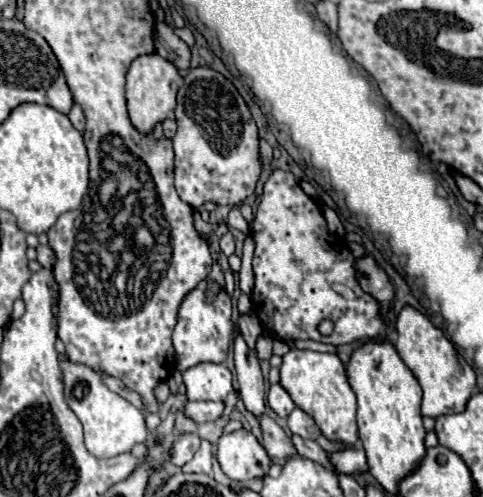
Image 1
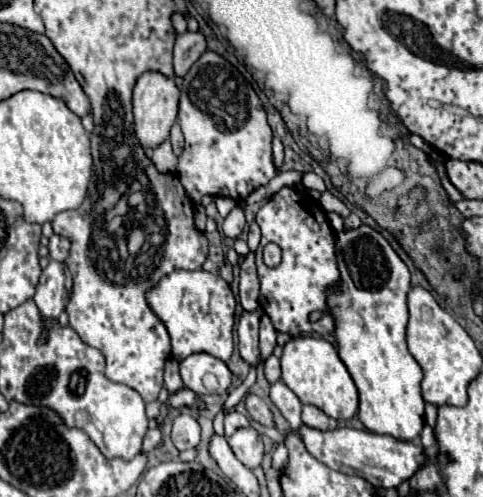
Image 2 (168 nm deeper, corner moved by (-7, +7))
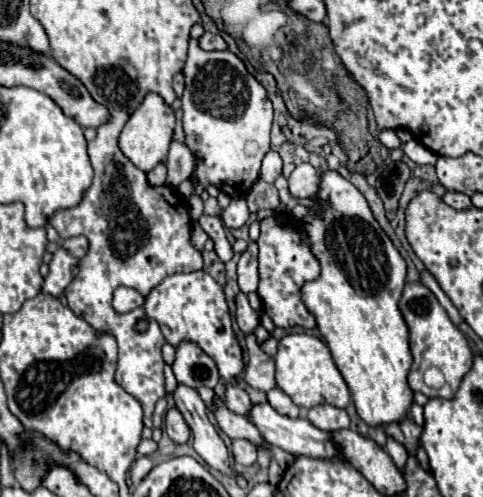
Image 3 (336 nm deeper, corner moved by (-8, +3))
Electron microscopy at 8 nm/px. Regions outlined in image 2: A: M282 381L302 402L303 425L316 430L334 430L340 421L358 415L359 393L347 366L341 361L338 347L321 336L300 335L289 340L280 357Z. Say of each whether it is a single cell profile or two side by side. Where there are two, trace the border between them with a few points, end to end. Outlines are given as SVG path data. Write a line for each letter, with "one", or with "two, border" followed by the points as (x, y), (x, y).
A: two, border (302, 405), (306, 403), (315, 405), (330, 417), (339, 421)

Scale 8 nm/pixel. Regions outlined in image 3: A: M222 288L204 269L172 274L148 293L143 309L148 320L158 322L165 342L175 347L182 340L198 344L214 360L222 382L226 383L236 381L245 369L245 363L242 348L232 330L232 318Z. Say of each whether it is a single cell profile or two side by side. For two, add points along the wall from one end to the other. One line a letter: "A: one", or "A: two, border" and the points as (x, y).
A: one

